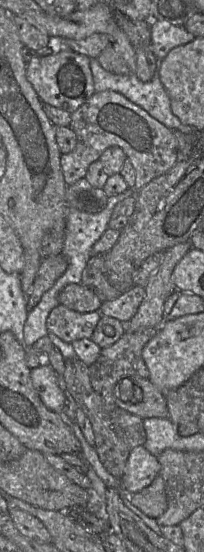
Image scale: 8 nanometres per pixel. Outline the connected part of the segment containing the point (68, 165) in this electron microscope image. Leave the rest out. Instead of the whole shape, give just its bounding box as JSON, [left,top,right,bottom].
[60,90,181,190]

